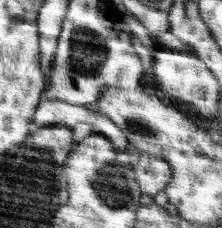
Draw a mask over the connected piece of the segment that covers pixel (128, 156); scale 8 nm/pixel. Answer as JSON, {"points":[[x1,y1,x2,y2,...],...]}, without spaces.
{"points":[[132,146,117,152,122,164,133,167,137,173,137,181,141,185,142,194,154,197,164,190,173,177,173,166,162,155,137,151]]}

